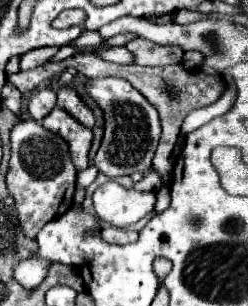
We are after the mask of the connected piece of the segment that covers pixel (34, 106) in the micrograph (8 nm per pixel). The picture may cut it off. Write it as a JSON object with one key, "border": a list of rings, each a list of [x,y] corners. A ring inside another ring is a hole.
{"border":[[[42,88],[42,90],[32,92],[30,102],[28,102],[28,114],[32,116],[32,119],[40,122],[44,116],[50,114],[54,106],[56,106],[56,92],[50,88]]]}

